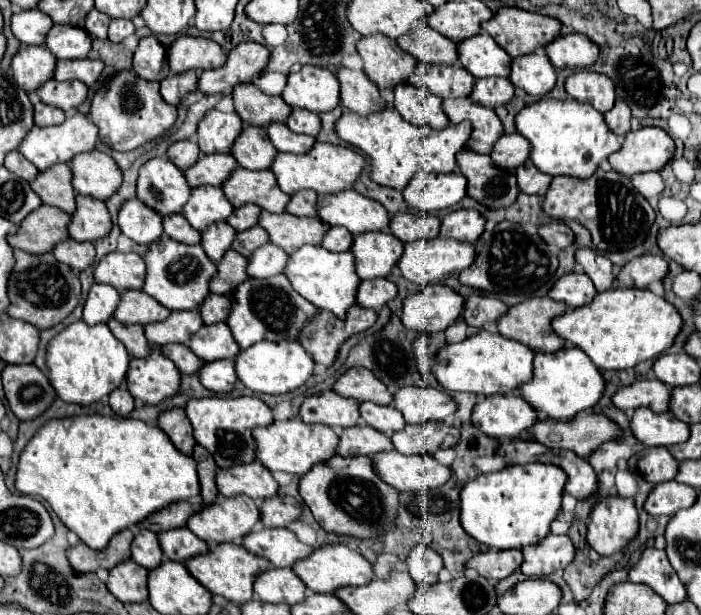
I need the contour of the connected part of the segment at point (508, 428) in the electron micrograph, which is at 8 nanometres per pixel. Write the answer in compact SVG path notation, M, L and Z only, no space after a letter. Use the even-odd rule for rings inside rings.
M496 394L480 398L472 412L474 426L494 440L518 438L536 420L538 414L518 394Z

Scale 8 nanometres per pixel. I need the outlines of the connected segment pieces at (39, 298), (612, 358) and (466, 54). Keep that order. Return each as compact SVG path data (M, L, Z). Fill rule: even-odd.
M14 250L16 256L16 266L10 274L8 282L8 296L10 296L10 308L8 314L10 318L18 318L24 322L30 322L38 330L52 328L60 324L68 314L76 308L80 300L80 280L78 276L64 266L62 262L56 262L54 254L26 254L22 250Z
M638 288L598 292L588 306L566 310L552 322L554 332L568 344L582 348L600 370L628 370L640 362L658 358L674 344L682 326L684 320L668 300Z
M484 32L476 34L476 38L468 38L468 42L460 42L458 52L462 68L476 78L510 76L510 56L494 42L494 38Z

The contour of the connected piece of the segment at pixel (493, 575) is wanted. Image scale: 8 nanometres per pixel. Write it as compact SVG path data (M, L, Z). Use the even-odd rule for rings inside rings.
M490 550L476 554L476 558L468 562L468 568L474 568L488 580L502 580L514 574L520 568L522 560L522 550Z

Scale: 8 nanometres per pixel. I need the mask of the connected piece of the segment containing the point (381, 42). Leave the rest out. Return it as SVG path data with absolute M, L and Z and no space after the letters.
M384 34L366 36L356 48L364 60L364 72L382 92L390 92L398 84L408 82L416 72L418 60L404 54L404 50L396 46L396 40Z

